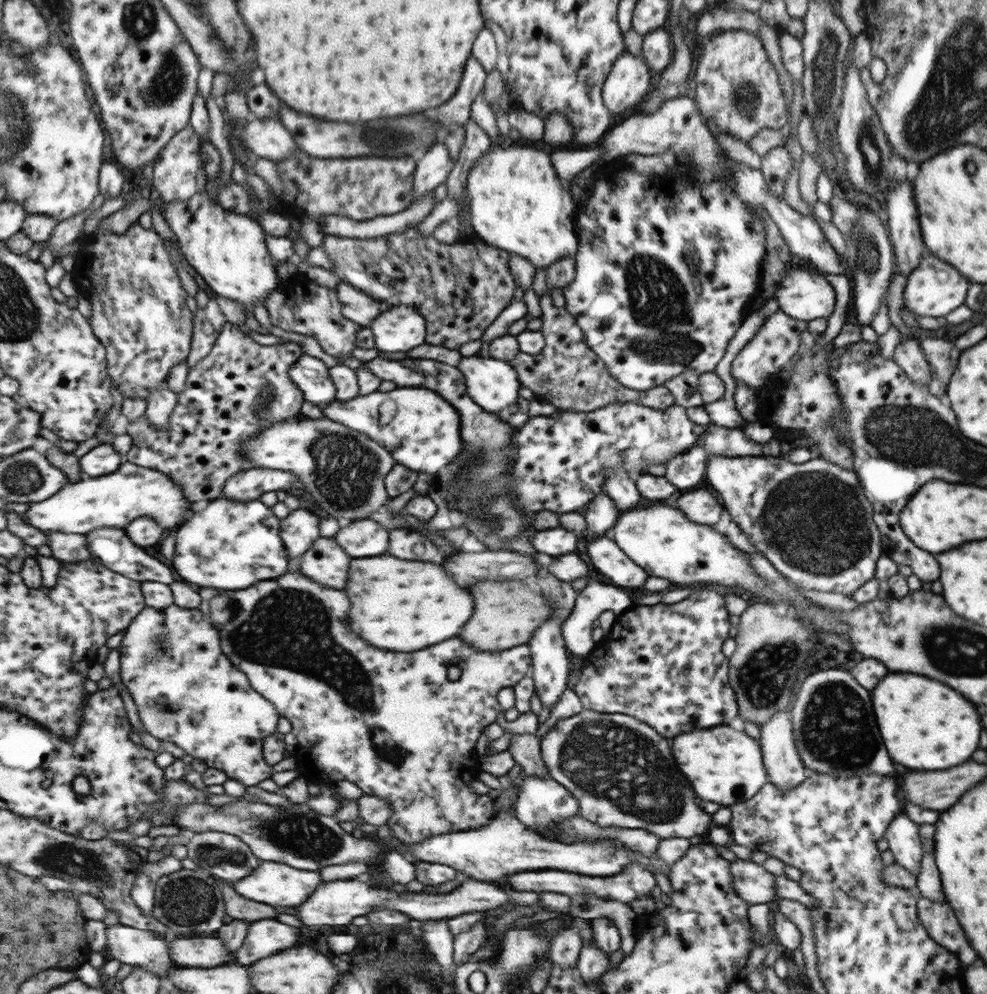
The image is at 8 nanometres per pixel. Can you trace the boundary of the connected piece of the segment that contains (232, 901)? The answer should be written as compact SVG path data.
M214 876L214 879L216 879L217 884L220 884L222 892L224 892L226 912L228 912L227 915L234 920L256 922L257 920L264 920L267 918L280 918L278 907L266 904L265 902L250 900L236 892L234 886L224 879L216 876Z

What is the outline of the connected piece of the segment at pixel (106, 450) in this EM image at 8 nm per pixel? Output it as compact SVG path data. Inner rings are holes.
M101 443L81 458L83 472L88 477L106 476L120 470L124 464L122 454L114 448L112 443Z

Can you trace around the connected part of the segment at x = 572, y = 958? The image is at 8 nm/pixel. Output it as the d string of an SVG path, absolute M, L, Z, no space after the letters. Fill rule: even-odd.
M575 925L569 929L560 929L550 942L549 960L561 968L569 968L569 966L574 968L582 945L583 940Z

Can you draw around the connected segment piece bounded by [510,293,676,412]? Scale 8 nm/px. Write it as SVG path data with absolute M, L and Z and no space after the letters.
M550 293L539 297L539 301L542 311L540 333L545 338L545 347L533 358L518 358L516 355L510 361L523 386L530 388L537 399L555 405L558 410L578 412L590 412L610 403L637 402L660 410L676 404L676 397L666 385L646 391L626 388L609 372L605 361L588 344L576 317L568 314L564 308L554 306Z

